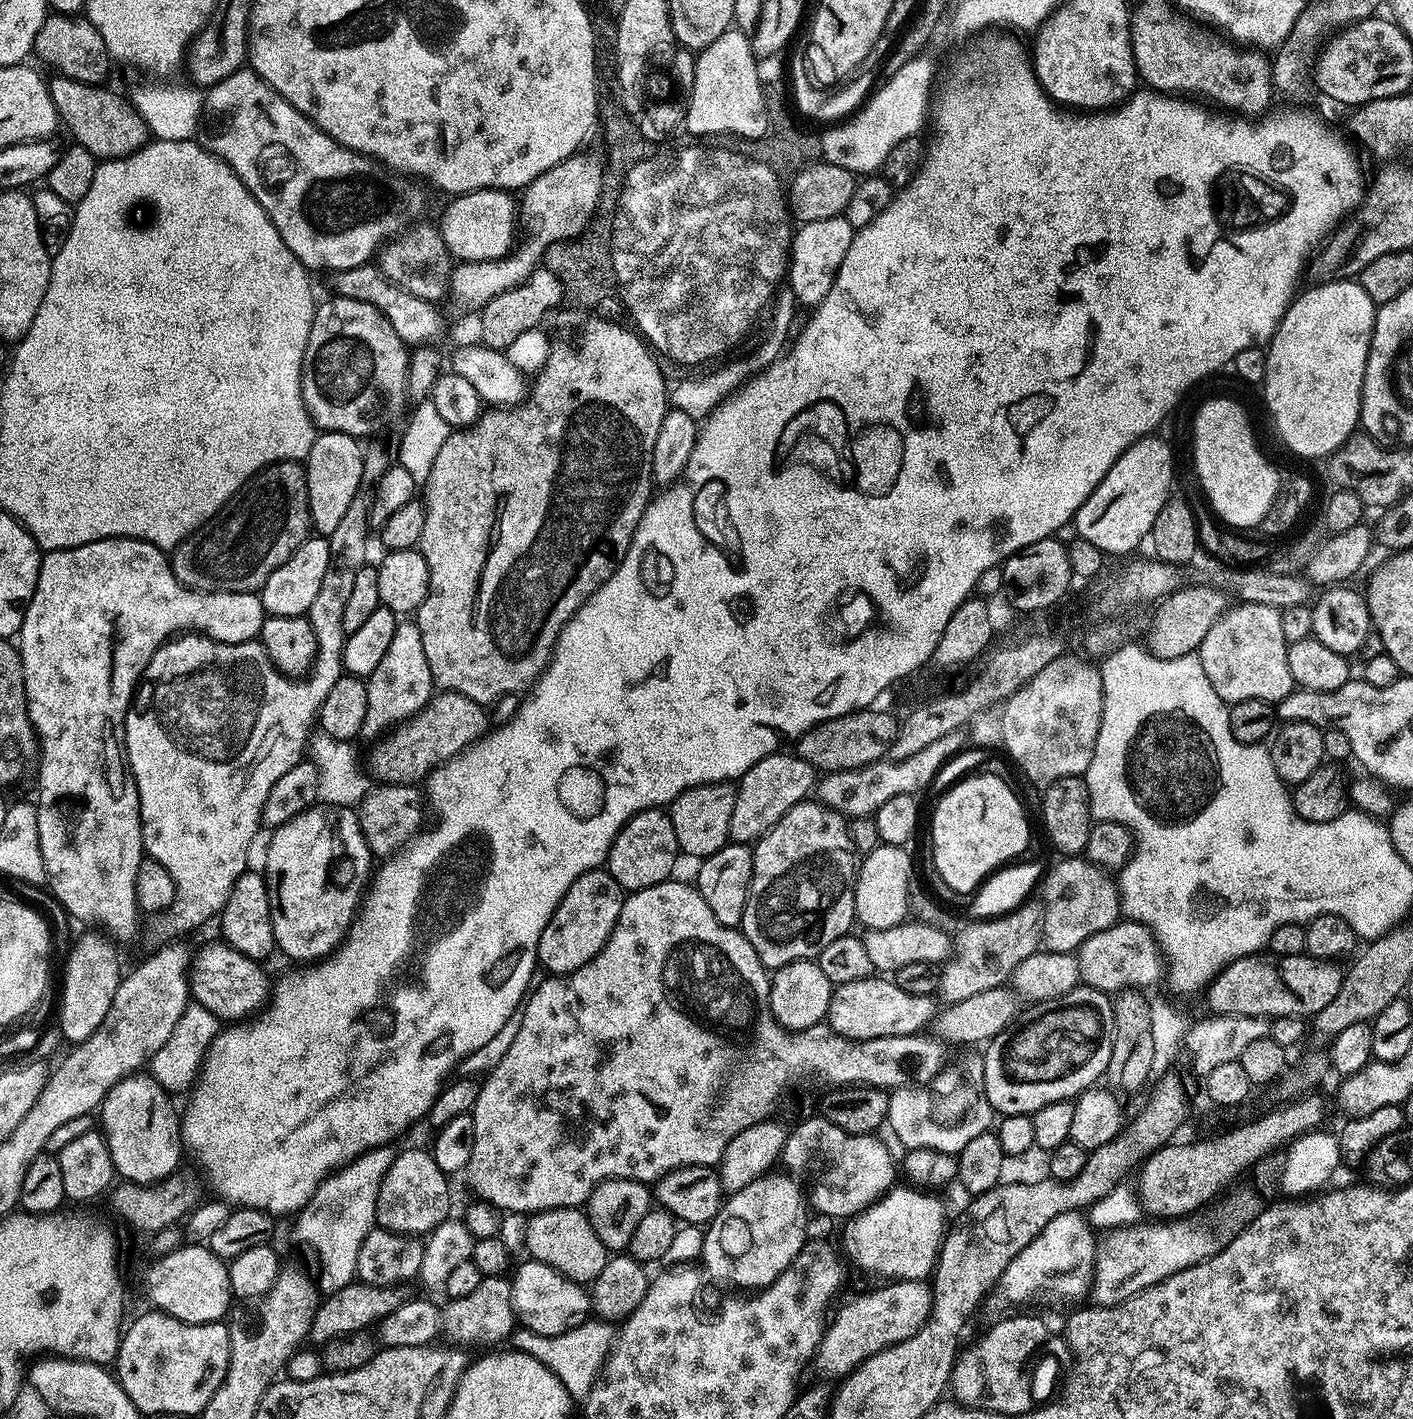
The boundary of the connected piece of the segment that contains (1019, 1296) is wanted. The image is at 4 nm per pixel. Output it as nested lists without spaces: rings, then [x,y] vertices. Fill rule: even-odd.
[[[1083,1211],[1066,1212],[1058,1214],[1006,1266],[1006,1270],[1000,1276],[998,1292],[1001,1292],[1012,1304],[1020,1304],[1039,1292],[1053,1292],[1056,1296],[1078,1296],[1089,1289],[1092,1280],[1092,1268],[1096,1264],[1097,1233],[1089,1217]]]

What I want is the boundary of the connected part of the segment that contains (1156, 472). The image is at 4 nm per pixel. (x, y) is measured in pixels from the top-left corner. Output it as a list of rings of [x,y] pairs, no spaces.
[[[1153,434],[1142,437],[1134,442],[1110,466],[1106,478],[1098,482],[1098,486],[1086,498],[1086,502],[1076,511],[1074,525],[1076,524],[1075,535],[1086,542],[1094,542],[1105,554],[1112,552],[1132,552],[1140,543],[1149,539],[1154,518],[1158,518],[1158,510],[1166,506],[1166,502],[1173,495],[1172,489],[1172,448],[1164,440],[1159,440],[1159,435]]]

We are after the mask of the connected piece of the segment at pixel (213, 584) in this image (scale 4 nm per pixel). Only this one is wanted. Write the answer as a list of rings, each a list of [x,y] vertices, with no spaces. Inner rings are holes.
[[[279,460],[257,472],[240,491],[224,503],[211,522],[204,524],[192,536],[187,536],[170,556],[174,574],[187,588],[202,592],[256,592],[264,587],[266,578],[302,546],[312,528],[308,505],[308,473],[303,463]]]

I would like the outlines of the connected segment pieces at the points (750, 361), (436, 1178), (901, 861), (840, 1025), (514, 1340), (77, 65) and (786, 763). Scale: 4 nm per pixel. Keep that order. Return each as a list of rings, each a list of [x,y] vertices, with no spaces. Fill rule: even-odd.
[[[787,286],[781,287],[775,293],[774,307],[771,309],[771,312],[773,311],[772,329],[769,330],[768,337],[761,342],[760,349],[753,356],[746,357],[745,360],[732,360],[729,364],[724,364],[721,368],[706,373],[701,380],[685,378],[675,381],[670,388],[671,407],[682,410],[682,414],[690,414],[690,418],[694,418],[697,422],[707,420],[708,415],[719,408],[721,402],[728,399],[741,384],[751,380],[757,372],[763,372],[765,368],[770,367],[785,351],[790,340],[788,331],[792,328],[792,319],[796,316],[796,308],[798,309],[798,301],[796,295],[792,293],[792,289]]]
[[[408,1148],[405,1152],[397,1151],[393,1155],[390,1166],[378,1186],[378,1202],[376,1203],[376,1224],[385,1228],[387,1232],[401,1234],[428,1234],[439,1226],[444,1220],[449,1219],[452,1208],[452,1192],[448,1189],[449,1177],[434,1162],[431,1151],[420,1148]]]
[[[879,843],[872,852],[867,853],[859,861],[856,874],[856,889],[854,890],[854,906],[856,907],[856,920],[864,923],[865,929],[886,930],[890,926],[898,926],[909,919],[908,891],[913,888],[912,856],[907,847],[899,844]]]
[[[873,974],[833,987],[826,1024],[838,1035],[857,1042],[883,1036],[915,1036],[932,1022],[932,1002],[932,996],[909,994],[898,987],[895,979]]]
[[[588,1318],[584,1323],[568,1328],[557,1336],[543,1336],[532,1333],[523,1326],[517,1327],[510,1337],[510,1344],[515,1351],[525,1352],[545,1366],[556,1375],[566,1386],[566,1390],[574,1398],[583,1398],[590,1394],[592,1383],[600,1374],[609,1352],[614,1343],[614,1328],[607,1320]]]
[[[49,14],[42,22],[36,35],[34,49],[35,59],[49,64],[53,73],[69,80],[76,80],[79,84],[103,85],[108,76],[110,57],[106,50],[106,42],[102,42],[102,34],[87,18],[80,14]]]
[[[784,750],[773,752],[772,755],[762,758],[762,762],[750,766],[750,770],[746,770],[746,774],[740,777],[736,789],[734,814],[730,814],[729,841],[751,845],[760,837],[765,836],[796,804],[805,803],[809,799],[810,793],[818,780],[817,769],[811,768],[801,756],[795,754],[787,756],[786,752]]]

